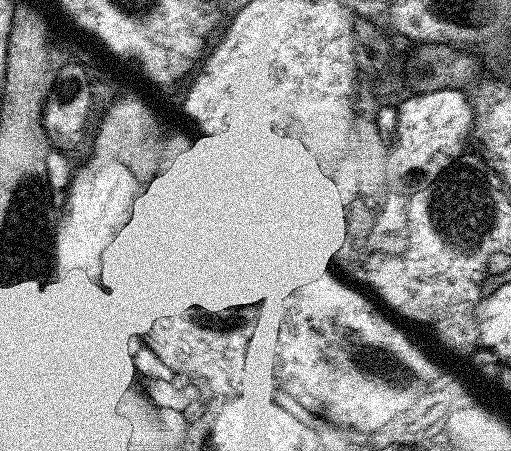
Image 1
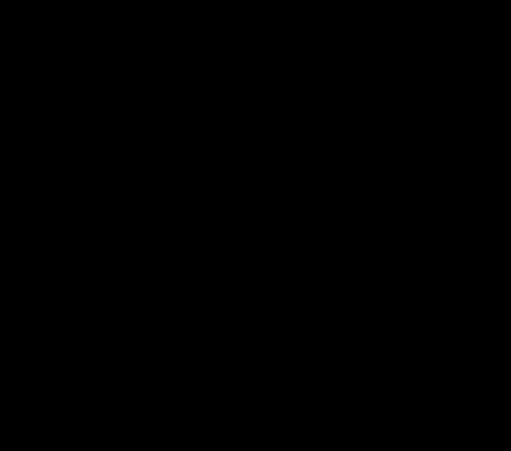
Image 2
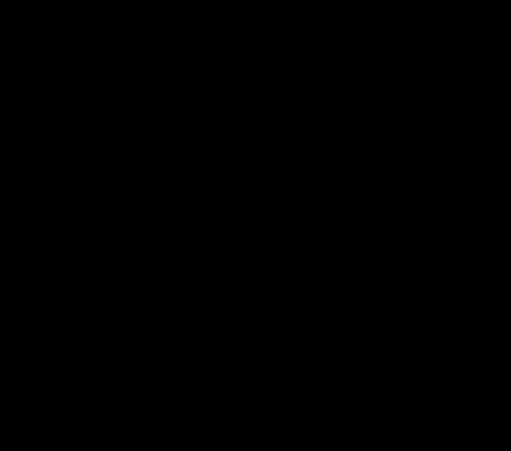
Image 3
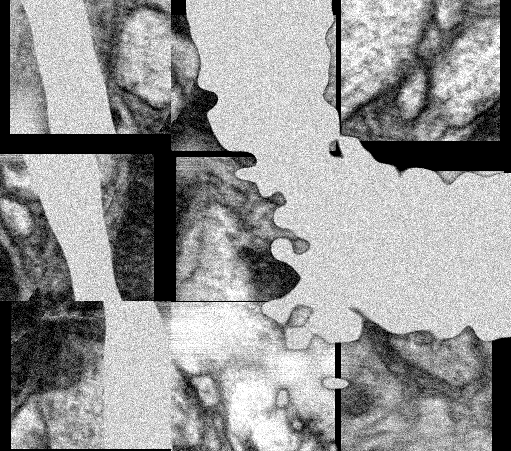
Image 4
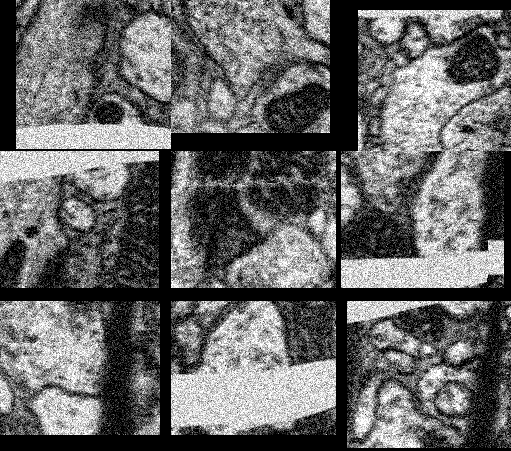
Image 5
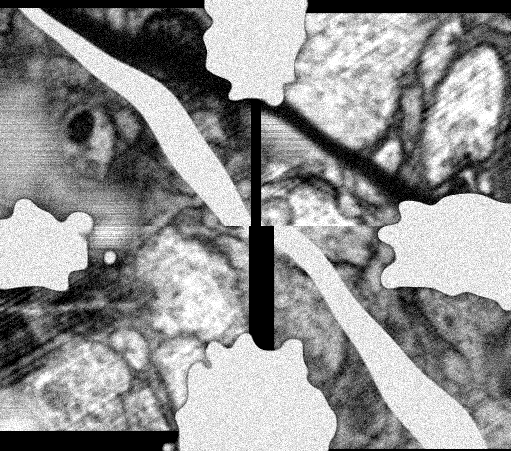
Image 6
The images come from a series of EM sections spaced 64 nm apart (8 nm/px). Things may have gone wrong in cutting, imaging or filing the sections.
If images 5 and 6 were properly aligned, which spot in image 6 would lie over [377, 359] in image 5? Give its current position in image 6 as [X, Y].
[170, 188]

